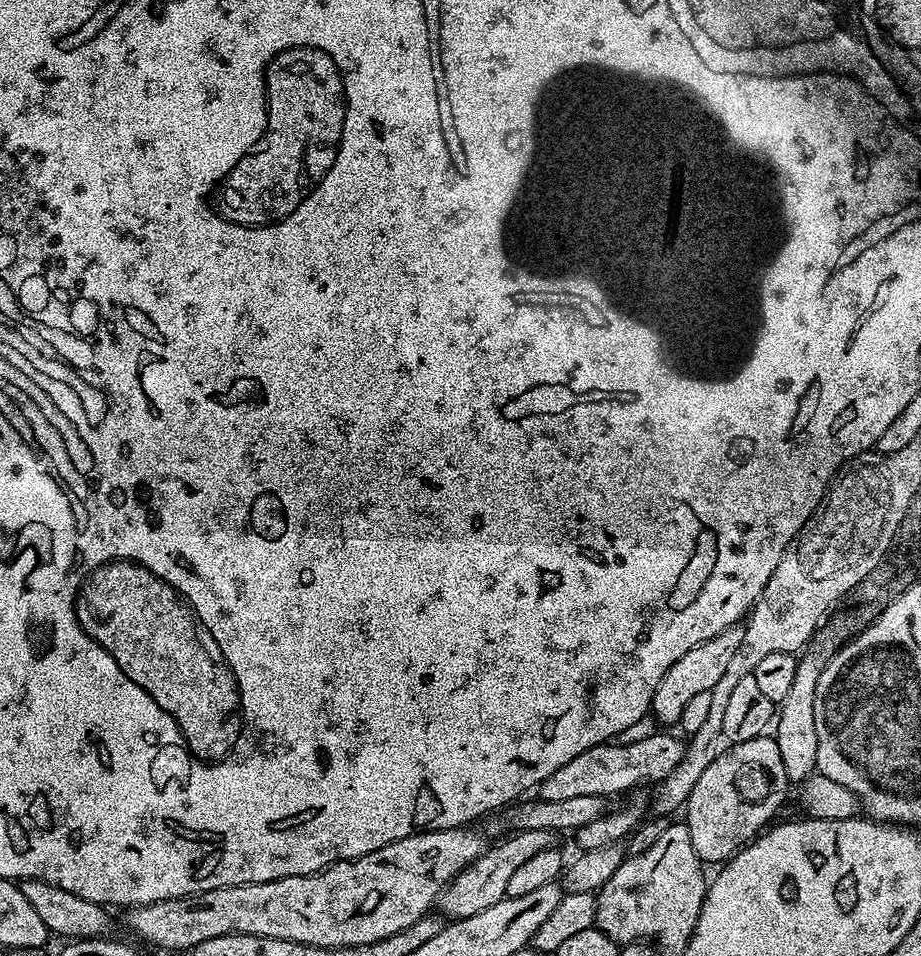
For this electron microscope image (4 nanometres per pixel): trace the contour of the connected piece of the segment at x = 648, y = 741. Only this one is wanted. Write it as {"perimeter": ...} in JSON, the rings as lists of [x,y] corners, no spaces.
{"perimeter":[[[658,730],[654,735],[650,738],[645,738],[642,742],[635,742],[629,745],[620,745],[615,742],[609,742],[607,744],[599,744],[598,746],[590,746],[590,750],[582,750],[582,754],[578,754],[578,758],[570,758],[570,762],[566,762],[566,766],[562,766],[562,770],[554,770],[554,774],[550,774],[550,778],[546,778],[541,782],[540,787],[538,789],[538,796],[541,800],[565,800],[566,798],[575,798],[580,796],[581,794],[598,794],[599,796],[607,796],[609,798],[615,798],[619,792],[624,792],[623,794],[631,793],[633,790],[639,789],[641,786],[648,786],[644,784],[652,784],[652,786],[659,785],[661,780],[666,779],[666,777],[674,771],[674,769],[678,766],[678,762],[682,762],[682,758],[684,757],[684,749],[686,747],[685,741],[679,735],[676,736],[667,736],[667,731]]]}

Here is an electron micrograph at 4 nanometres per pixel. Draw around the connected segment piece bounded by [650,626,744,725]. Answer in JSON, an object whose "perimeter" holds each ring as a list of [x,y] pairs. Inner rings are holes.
{"perimeter":[[[743,627],[727,628],[722,630],[714,638],[694,646],[694,650],[686,650],[666,674],[662,674],[662,682],[658,682],[658,690],[654,690],[652,699],[651,715],[656,718],[661,725],[675,725],[682,718],[682,706],[690,702],[690,698],[695,698],[703,692],[711,692],[714,686],[718,686],[718,678],[722,678],[722,673],[726,670],[726,665],[730,663],[732,656],[742,646]]]}

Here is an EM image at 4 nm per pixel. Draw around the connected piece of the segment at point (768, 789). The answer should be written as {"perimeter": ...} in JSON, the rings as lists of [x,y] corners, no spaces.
{"perimeter":[[[765,734],[758,738],[750,738],[746,742],[729,743],[727,747],[721,751],[718,758],[714,758],[714,762],[710,762],[710,766],[706,766],[702,778],[698,778],[694,790],[690,790],[690,798],[686,805],[686,813],[688,812],[686,823],[690,842],[694,846],[694,854],[698,854],[698,858],[705,865],[723,865],[745,844],[755,840],[761,832],[765,831],[773,823],[772,815],[783,806],[784,795],[790,788],[775,735]]]}

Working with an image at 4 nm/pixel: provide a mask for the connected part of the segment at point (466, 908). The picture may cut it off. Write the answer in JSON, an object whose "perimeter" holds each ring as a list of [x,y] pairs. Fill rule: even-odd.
{"perimeter":[[[516,830],[505,838],[501,844],[485,847],[484,852],[470,866],[463,868],[456,877],[440,892],[438,912],[441,917],[449,921],[470,918],[470,914],[482,914],[494,902],[505,899],[508,896],[506,886],[510,878],[529,858],[534,858],[538,850],[546,850],[553,847],[553,833],[546,830]],[[440,908],[440,909],[439,909]]]}

